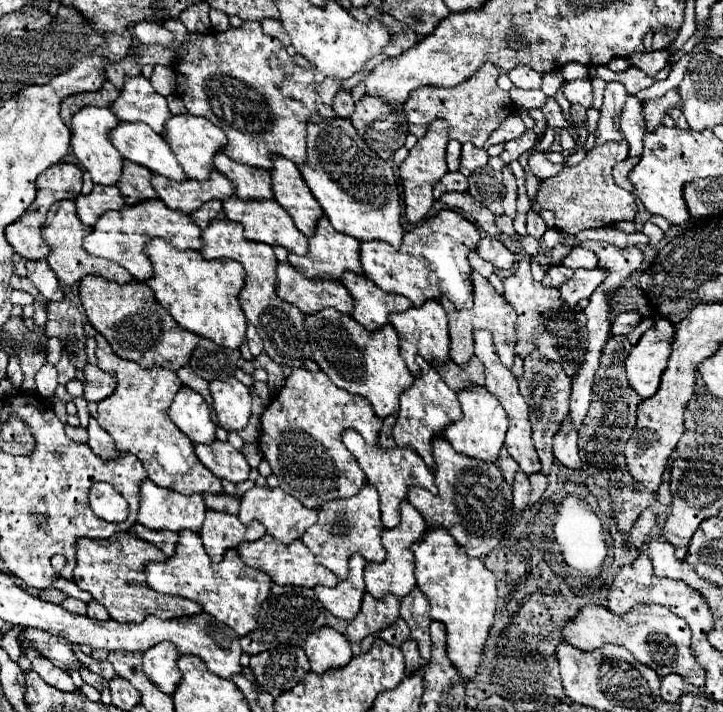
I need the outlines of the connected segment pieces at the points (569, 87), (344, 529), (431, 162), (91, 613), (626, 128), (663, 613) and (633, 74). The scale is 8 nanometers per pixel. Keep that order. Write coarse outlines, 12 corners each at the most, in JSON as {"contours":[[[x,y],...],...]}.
{"contours":[[[591,80],[565,84],[565,98],[573,104],[591,108]],[[379,494],[319,508],[303,536],[317,562],[339,580],[349,556],[383,562]],[[433,120],[401,162],[405,218],[417,224],[447,172],[447,122]],[[97,600],[87,604],[87,616],[95,620],[109,620],[107,608]],[[627,96],[621,132],[631,144],[629,156],[643,152],[645,120],[641,102]],[[663,606],[625,616],[579,608],[563,638],[579,650],[627,648],[659,676],[677,672],[697,688],[691,630]],[[627,68],[615,72],[613,80],[623,82],[628,93],[651,86],[653,76],[643,70]]]}

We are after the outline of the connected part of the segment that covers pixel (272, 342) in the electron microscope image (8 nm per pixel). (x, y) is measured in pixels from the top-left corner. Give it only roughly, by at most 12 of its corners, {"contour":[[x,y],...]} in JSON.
{"contour":[[213,220],[201,234],[205,260],[245,270],[239,302],[281,366],[311,358],[305,314],[275,292],[269,244],[241,224]]}

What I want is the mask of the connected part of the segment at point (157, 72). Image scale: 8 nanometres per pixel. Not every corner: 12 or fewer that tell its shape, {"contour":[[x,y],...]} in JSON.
{"contour":[[155,66],[149,80],[161,96],[175,92],[175,70]]}

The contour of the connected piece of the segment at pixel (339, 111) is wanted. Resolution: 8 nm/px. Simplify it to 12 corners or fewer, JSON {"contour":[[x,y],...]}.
{"contour":[[341,88],[335,94],[333,110],[341,118],[353,114],[353,96]]}

